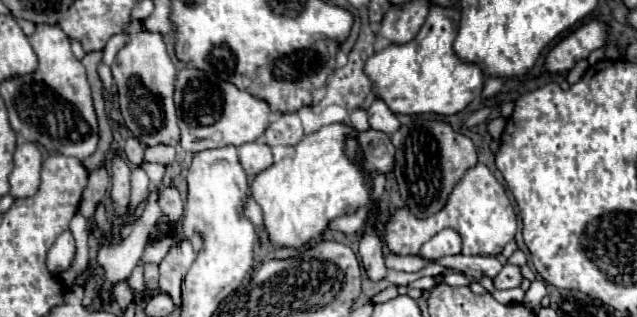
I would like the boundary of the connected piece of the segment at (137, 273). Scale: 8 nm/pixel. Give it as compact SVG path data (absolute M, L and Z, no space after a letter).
M138 260L138 264L136 264L136 268L132 270L132 276L128 278L128 284L134 288L134 292L136 292L136 296L142 292L142 290L146 290L146 286L144 286L144 278L142 278L142 274L144 274L144 260Z

